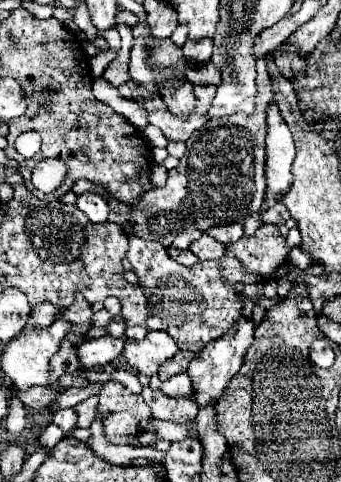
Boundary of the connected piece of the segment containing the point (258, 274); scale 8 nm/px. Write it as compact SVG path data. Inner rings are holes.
M124 225L124 233L128 237L130 249L126 253L128 261L134 267L134 273L140 277L140 287L144 287L146 299L148 299L148 321L146 327L148 329L162 329L166 331L180 349L188 349L194 353L200 353L204 349L204 345L212 339L222 337L224 333L228 333L228 329L236 323L236 319L240 317L242 311L242 303L236 299L236 289L234 283L264 283L270 279L272 271L288 261L288 247L284 243L284 239L280 237L278 227L274 225L262 225L260 229L256 229L254 235L250 237L242 237L240 241L232 243L226 247L226 255L222 259L216 261L202 261L194 267L184 267L178 265L170 255L168 249L156 241L146 241L140 239L132 233L132 225Z

